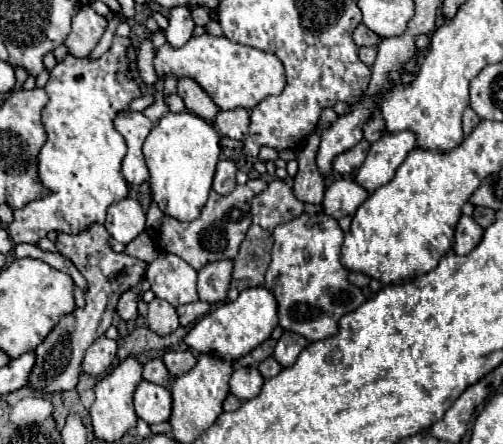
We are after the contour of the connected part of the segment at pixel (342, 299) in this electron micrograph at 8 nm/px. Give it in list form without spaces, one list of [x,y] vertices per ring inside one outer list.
[[[302,213],[300,217],[292,219],[290,223],[278,225],[274,231],[274,247],[272,247],[272,263],[266,271],[266,283],[270,291],[274,291],[278,301],[278,317],[280,325],[286,331],[296,331],[308,341],[320,341],[334,337],[338,333],[338,319],[354,309],[358,309],[364,303],[364,295],[360,287],[352,285],[348,281],[348,269],[342,265],[340,259],[340,247],[344,241],[344,231],[340,229],[336,219],[330,219],[326,213]]]

